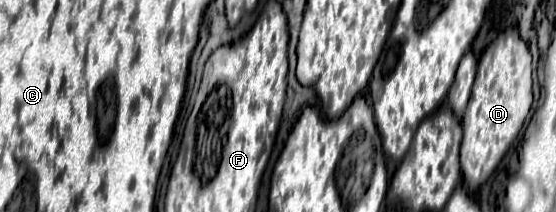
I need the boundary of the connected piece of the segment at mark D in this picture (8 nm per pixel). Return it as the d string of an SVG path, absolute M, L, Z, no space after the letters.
M512 27L492 41L480 57L476 81L472 87L468 109L462 117L464 139L460 147L462 177L468 191L476 191L494 173L508 147L516 139L522 123L532 107L532 55L528 45Z

